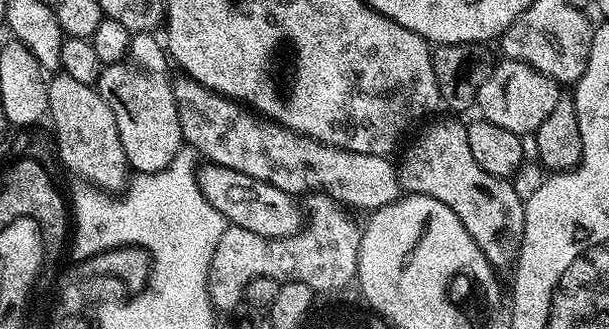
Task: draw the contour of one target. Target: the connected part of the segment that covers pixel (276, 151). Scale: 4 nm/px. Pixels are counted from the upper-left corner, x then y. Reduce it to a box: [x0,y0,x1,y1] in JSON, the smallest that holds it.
[173,76,402,212]

